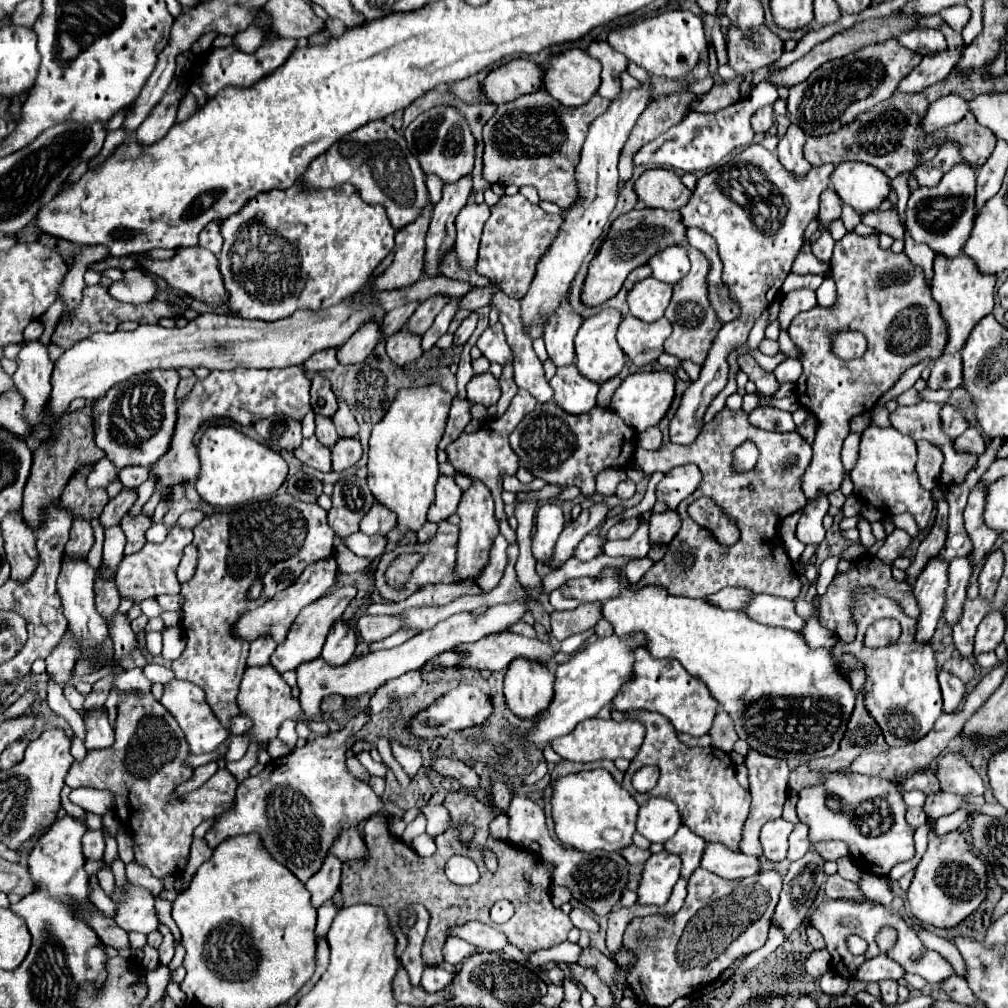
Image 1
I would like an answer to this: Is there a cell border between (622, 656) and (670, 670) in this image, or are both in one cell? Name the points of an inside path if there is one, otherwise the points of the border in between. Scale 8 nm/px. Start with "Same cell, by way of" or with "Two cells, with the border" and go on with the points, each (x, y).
Two cells, with the border (633, 674), (634, 651), (637, 648), (644, 647)

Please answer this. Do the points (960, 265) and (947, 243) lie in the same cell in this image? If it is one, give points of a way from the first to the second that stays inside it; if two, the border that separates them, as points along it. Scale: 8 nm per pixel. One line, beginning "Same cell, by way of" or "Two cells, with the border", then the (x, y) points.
Two cells, with the border (936, 255), (943, 255), (946, 256), (948, 259), (953, 259), (955, 256), (960, 256), (962, 253)

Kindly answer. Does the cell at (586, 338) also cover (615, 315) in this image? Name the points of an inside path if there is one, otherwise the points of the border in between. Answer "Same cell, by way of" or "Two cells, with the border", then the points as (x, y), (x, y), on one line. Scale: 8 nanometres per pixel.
Same cell, by way of (602, 334)

